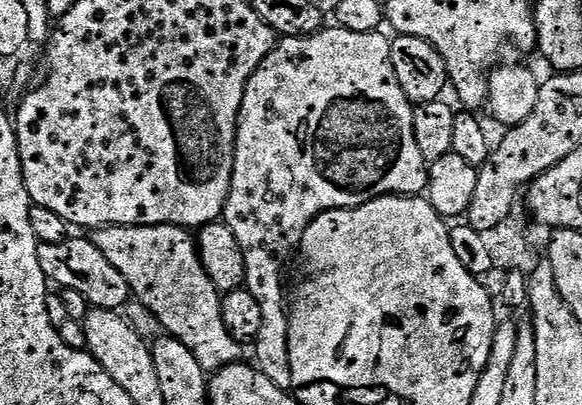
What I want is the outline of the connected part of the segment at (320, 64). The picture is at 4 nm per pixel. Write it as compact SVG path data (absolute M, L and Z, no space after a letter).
M341 26L333 27L327 27L313 36L287 36L279 39L268 54L268 58L264 58L264 62L260 62L256 74L252 74L252 78L244 90L244 102L238 115L238 137L234 147L234 173L224 213L224 223L234 231L244 250L244 270L246 271L244 286L250 291L252 298L256 298L256 302L260 302L260 310L264 317L264 322L260 324L260 334L252 341L252 348L258 355L257 367L272 383L285 389L290 388L292 374L290 373L290 351L288 350L290 313L288 311L288 296L286 300L286 284L282 279L286 276L286 263L293 256L295 259L310 223L321 212L331 212L337 208L358 208L361 204L367 204L381 196L418 196L425 193L428 188L428 161L424 158L424 154L420 154L420 146L416 146L415 105L410 103L396 78L396 70L392 66L391 37L389 35L382 36L381 31L360 34Z

